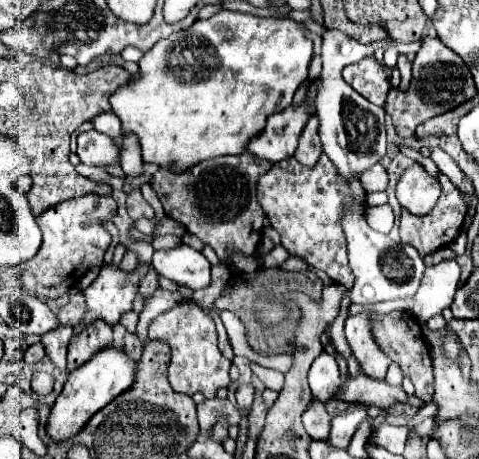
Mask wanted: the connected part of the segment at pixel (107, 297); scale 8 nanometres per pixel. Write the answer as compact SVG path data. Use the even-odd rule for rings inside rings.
M143 261L135 267L135 271L123 271L119 265L105 263L97 275L97 279L83 291L87 299L87 315L77 325L81 329L83 325L103 319L109 325L115 325L119 317L131 309L135 295L139 293L141 277L151 269L151 263Z

